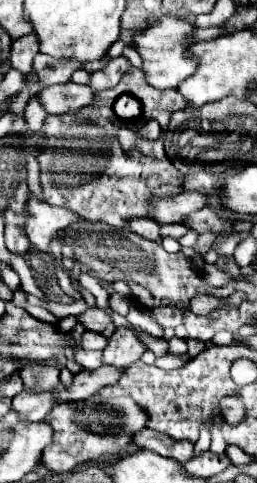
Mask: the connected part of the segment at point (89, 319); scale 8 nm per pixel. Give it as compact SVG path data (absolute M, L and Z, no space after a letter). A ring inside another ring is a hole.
M95 306L95 308L89 308L89 310L83 312L83 314L79 314L79 316L77 316L77 324L83 324L85 330L89 330L89 332L103 334L105 338L109 338L109 336L115 332L115 326L113 326L109 314L107 314L105 310L97 308L97 306Z

